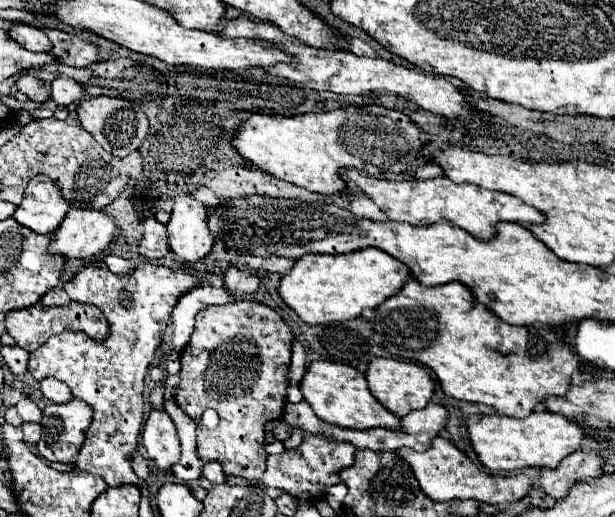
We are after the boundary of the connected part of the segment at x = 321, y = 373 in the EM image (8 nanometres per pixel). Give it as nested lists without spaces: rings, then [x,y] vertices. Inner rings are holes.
[[[313,361],[307,367],[299,383],[299,389],[303,393],[303,401],[307,401],[315,411],[315,415],[327,423],[347,427],[347,429],[367,429],[367,427],[397,429],[399,427],[399,417],[389,413],[381,403],[373,399],[373,395],[367,389],[365,375],[353,369],[351,365],[335,363],[335,361]]]

